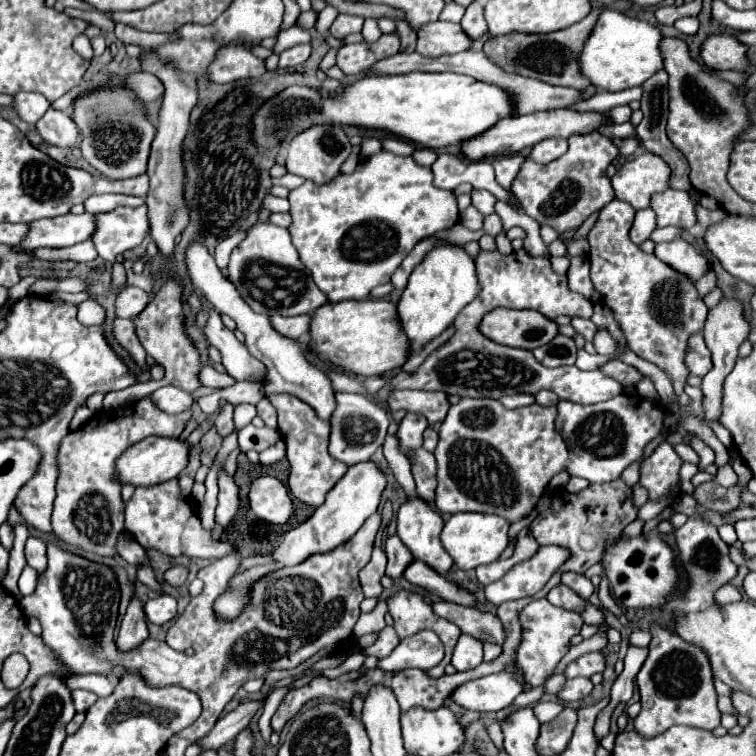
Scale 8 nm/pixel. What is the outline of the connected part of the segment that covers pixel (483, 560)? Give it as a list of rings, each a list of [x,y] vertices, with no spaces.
[[[456,513],[452,515],[440,535],[440,541],[446,553],[454,559],[454,565],[462,571],[476,569],[480,565],[488,565],[496,561],[508,545],[508,521],[500,519],[498,515],[484,515],[484,513]]]

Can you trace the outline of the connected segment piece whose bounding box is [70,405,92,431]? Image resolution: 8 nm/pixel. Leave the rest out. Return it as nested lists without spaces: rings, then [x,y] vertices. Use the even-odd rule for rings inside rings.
[[[84,405],[84,407],[78,407],[76,409],[76,413],[74,413],[74,417],[72,417],[72,423],[70,423],[70,429],[74,431],[74,429],[80,429],[84,423],[88,423],[88,419],[92,417],[92,411]]]

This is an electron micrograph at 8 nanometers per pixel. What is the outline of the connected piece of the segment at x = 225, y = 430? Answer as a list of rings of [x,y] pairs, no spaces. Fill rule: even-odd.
[[[226,403],[222,409],[220,409],[220,413],[216,415],[216,429],[218,429],[218,433],[220,435],[230,435],[232,433],[232,429],[234,429],[234,423],[232,423],[232,411],[234,411],[234,407],[230,405],[230,403]]]

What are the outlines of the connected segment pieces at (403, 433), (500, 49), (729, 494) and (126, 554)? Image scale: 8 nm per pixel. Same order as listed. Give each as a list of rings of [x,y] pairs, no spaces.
[[[406,413],[406,417],[402,419],[402,423],[398,427],[398,433],[396,433],[400,451],[410,457],[412,449],[422,447],[422,433],[426,427],[428,427],[428,423],[424,417],[414,415],[414,413]]]
[[[594,9],[580,23],[574,23],[574,25],[570,25],[562,31],[554,31],[554,33],[544,33],[544,35],[538,35],[538,33],[508,33],[508,35],[490,37],[488,43],[484,45],[484,53],[494,65],[502,67],[508,73],[534,77],[534,79],[544,81],[548,85],[552,85],[552,83],[572,83],[570,85],[572,89],[586,89],[590,85],[576,85],[576,83],[582,83],[582,79],[584,79],[584,83],[590,83],[584,75],[580,75],[578,55],[580,55],[584,39],[592,31],[600,13],[602,13],[602,9]]]
[[[710,481],[710,483],[702,483],[702,485],[694,487],[692,497],[698,501],[698,505],[706,509],[729,512],[740,507],[742,491],[744,491],[744,487],[740,483],[736,483],[732,489],[726,489],[726,487],[718,485],[716,481]]]
[[[120,535],[116,547],[118,547],[118,555],[120,555],[128,565],[140,567],[140,565],[148,565],[148,563],[150,563],[150,559],[148,559],[148,555],[146,555],[146,549],[142,549],[134,539],[124,541],[124,535]]]

